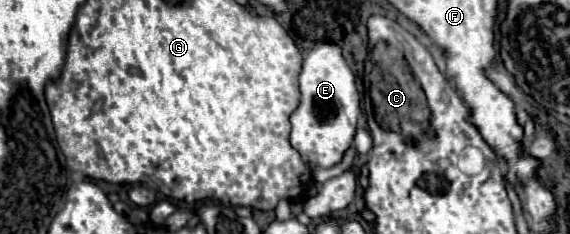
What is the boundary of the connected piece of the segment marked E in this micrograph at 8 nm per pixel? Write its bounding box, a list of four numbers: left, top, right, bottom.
[290,42,360,168]

